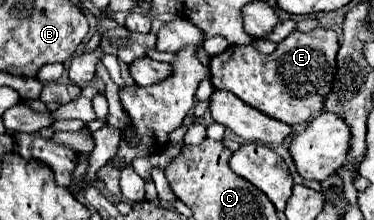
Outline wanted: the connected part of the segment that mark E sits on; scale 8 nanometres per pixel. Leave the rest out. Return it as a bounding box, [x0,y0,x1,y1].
[210,28,338,124]

